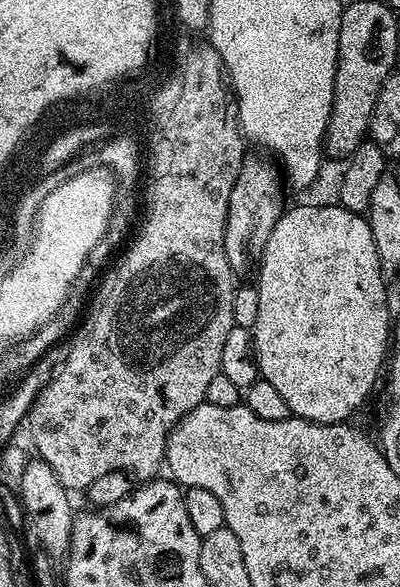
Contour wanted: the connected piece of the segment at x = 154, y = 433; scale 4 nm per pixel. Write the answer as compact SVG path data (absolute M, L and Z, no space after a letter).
M203 45L203 47L196 48L194 52L190 51L185 56L183 79L185 90L182 92L181 102L174 107L174 119L170 119L170 139L174 139L174 147L178 147L178 155L174 155L174 163L170 163L170 167L166 167L166 171L162 171L162 175L151 178L150 187L145 188L144 195L150 199L150 219L144 215L141 216L139 226L141 228L138 227L136 231L138 236L134 235L129 240L130 248L122 256L118 255L113 260L114 268L110 272L107 270L101 276L80 322L73 328L72 334L69 336L68 357L57 365L54 375L42 387L42 391L36 396L28 414L30 439L34 442L35 449L38 450L35 451L37 458L47 463L52 469L52 473L56 473L56 477L60 477L63 487L74 493L85 492L86 487L92 485L92 481L96 481L96 477L104 477L106 473L113 471L124 471L135 480L149 481L161 472L158 470L163 470L166 458L166 439L170 435L170 430L189 411L206 402L208 385L212 381L212 377L220 374L222 369L220 352L224 350L224 341L235 326L232 317L232 301L236 290L236 276L234 270L228 265L228 257L224 253L224 229L228 217L228 201L232 197L232 185L236 185L236 177L240 173L244 156L248 151L246 150L247 144L244 142L242 126L238 120L238 102L234 99L234 92L230 90L226 66L217 49Z

